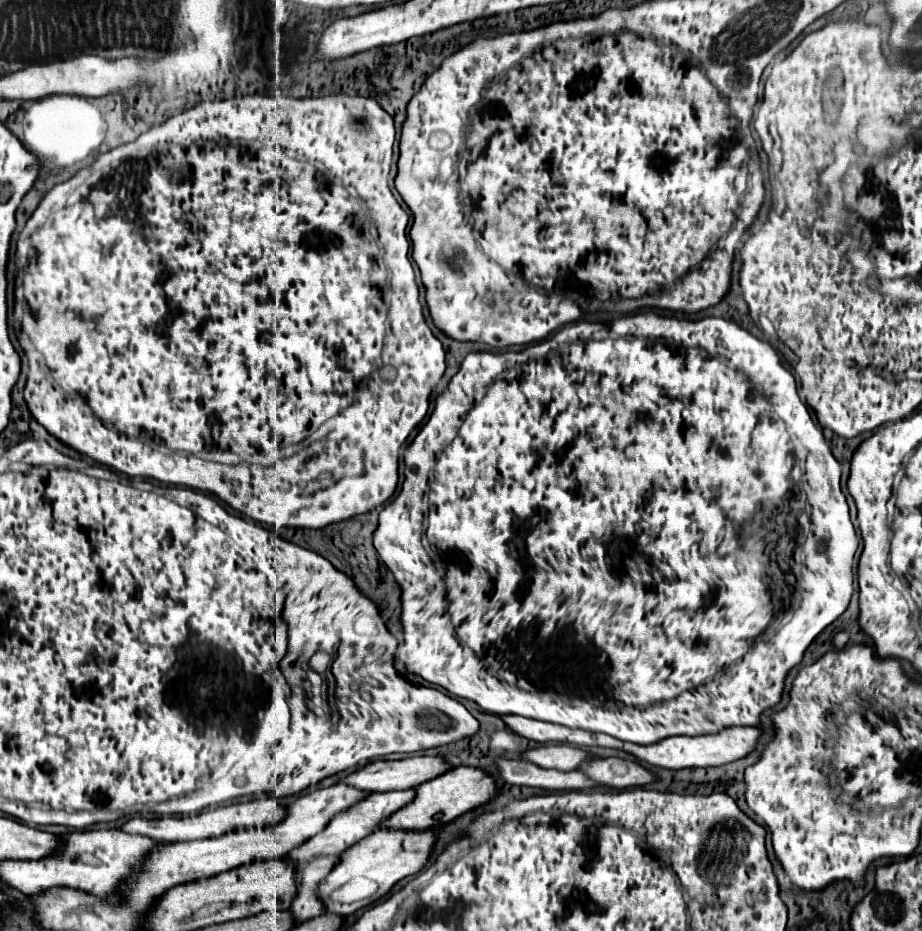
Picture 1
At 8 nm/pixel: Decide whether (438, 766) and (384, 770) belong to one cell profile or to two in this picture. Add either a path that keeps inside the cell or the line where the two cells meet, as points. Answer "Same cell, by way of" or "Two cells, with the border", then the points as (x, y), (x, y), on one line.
Same cell, by way of (411, 769)

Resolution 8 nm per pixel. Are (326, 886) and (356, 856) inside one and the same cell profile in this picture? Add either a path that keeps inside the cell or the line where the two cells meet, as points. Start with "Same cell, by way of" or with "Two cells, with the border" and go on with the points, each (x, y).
Same cell, by way of (344, 876)

